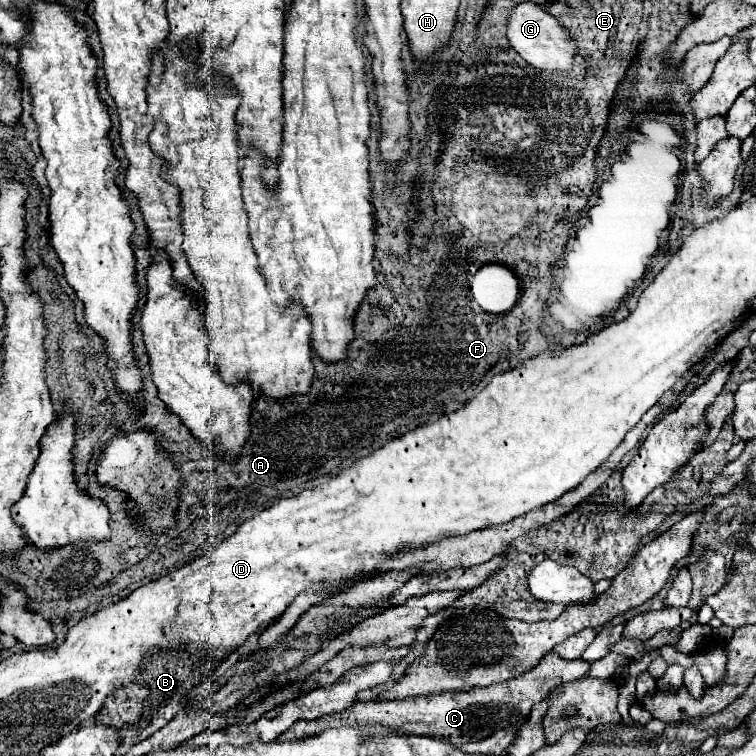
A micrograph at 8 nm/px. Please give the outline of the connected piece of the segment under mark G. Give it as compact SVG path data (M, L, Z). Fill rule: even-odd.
M520 2L516 4L506 22L506 38L512 44L512 48L534 68L538 70L550 70L550 72L566 72L572 68L572 58L576 54L576 46L572 44L568 32L558 24L558 20L548 14L540 4L532 2Z

